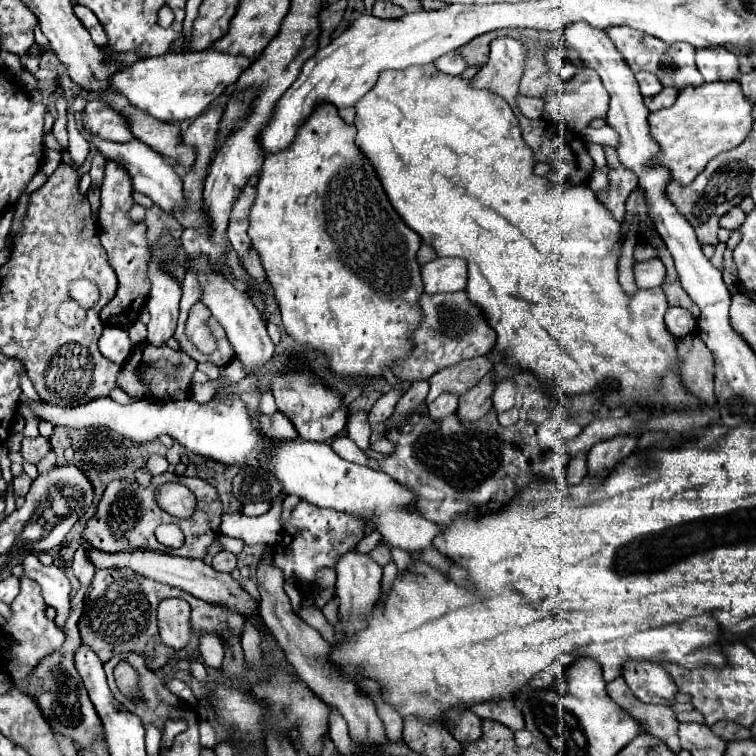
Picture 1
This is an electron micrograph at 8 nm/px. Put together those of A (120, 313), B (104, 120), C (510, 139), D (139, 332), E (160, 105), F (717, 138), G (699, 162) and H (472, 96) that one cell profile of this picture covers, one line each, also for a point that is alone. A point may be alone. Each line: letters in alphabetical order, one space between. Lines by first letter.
A
B
C H
D
E
F G

